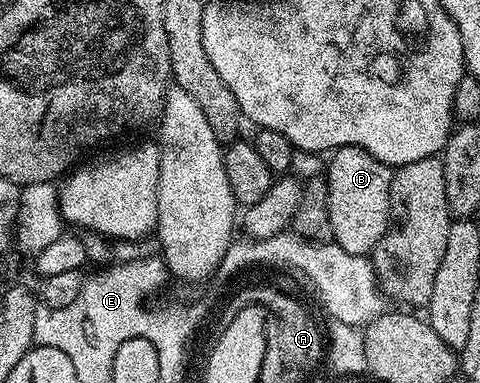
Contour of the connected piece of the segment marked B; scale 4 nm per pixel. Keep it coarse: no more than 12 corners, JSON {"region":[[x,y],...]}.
{"region":[[354,145],[327,170],[332,240],[360,257],[391,228],[394,170]]}

